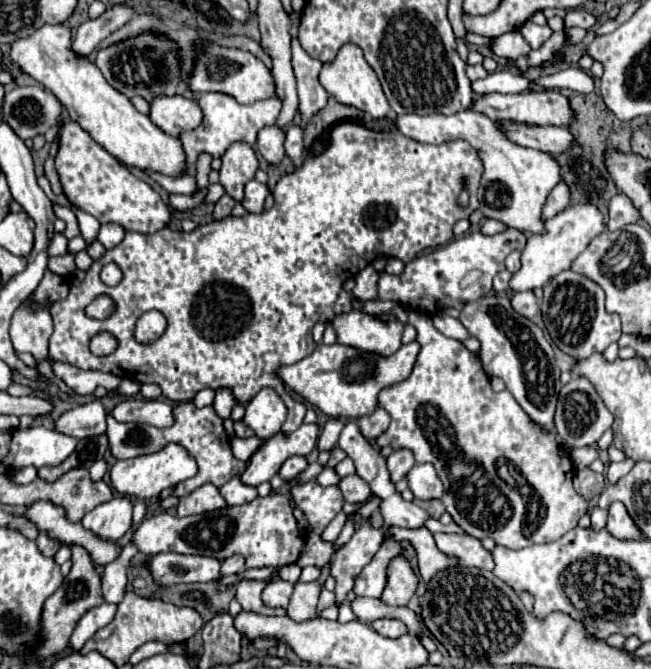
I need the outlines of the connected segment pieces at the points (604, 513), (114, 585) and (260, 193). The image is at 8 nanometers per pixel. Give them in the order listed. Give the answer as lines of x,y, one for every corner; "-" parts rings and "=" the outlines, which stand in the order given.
594,508
588,512
590,518
592,518
592,528
594,530
602,530
606,526
606,518
608,518
608,510
602,510
602,508
=
127,543
122,550
122,554
116,559
116,564
108,564
102,574
106,580
106,602
120,604
124,594
126,594
126,584
128,584
126,567
131,559
138,553
138,549
131,543
=
250,180
244,188
244,198
242,198
242,206
248,212
262,212
264,210
264,200
266,200
266,184
260,184
258,180

